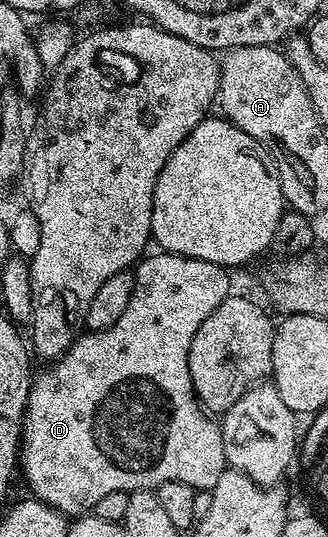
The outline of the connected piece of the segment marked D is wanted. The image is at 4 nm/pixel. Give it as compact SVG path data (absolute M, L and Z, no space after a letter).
M161 250L155 253L155 256L147 255L139 260L133 269L132 302L128 302L128 310L124 310L120 322L116 322L116 326L108 326L108 330L103 332L79 335L73 346L47 367L50 368L47 372L42 372L39 376L37 373L33 377L30 386L26 415L22 418L20 472L21 475L22 472L26 475L26 484L30 487L29 495L33 499L41 500L70 518L89 513L96 506L96 502L100 502L100 498L107 494L156 490L164 482L184 482L195 490L213 490L216 482L220 482L220 474L228 467L224 458L224 442L219 421L199 404L198 397L194 395L192 378L188 370L188 350L192 346L192 338L196 338L196 330L200 330L200 322L204 322L204 318L208 318L208 314L212 314L212 310L216 310L216 306L220 306L220 302L224 302L227 296L231 295L231 273L218 264L204 262L200 258L177 256Z

